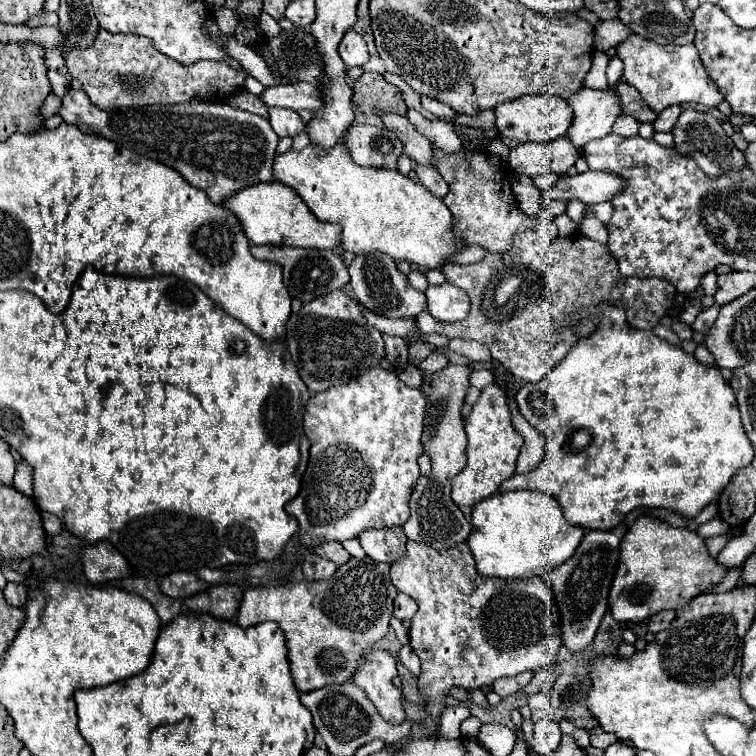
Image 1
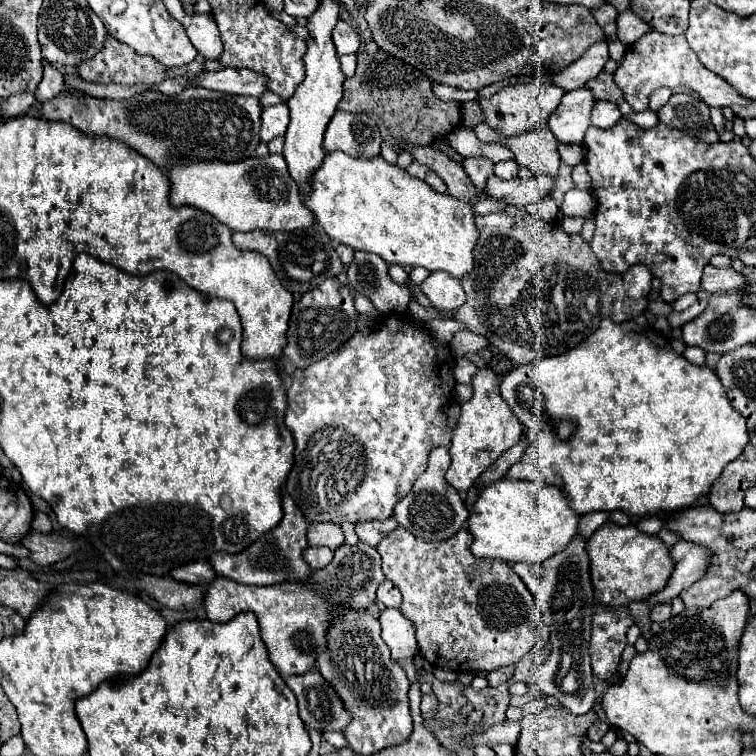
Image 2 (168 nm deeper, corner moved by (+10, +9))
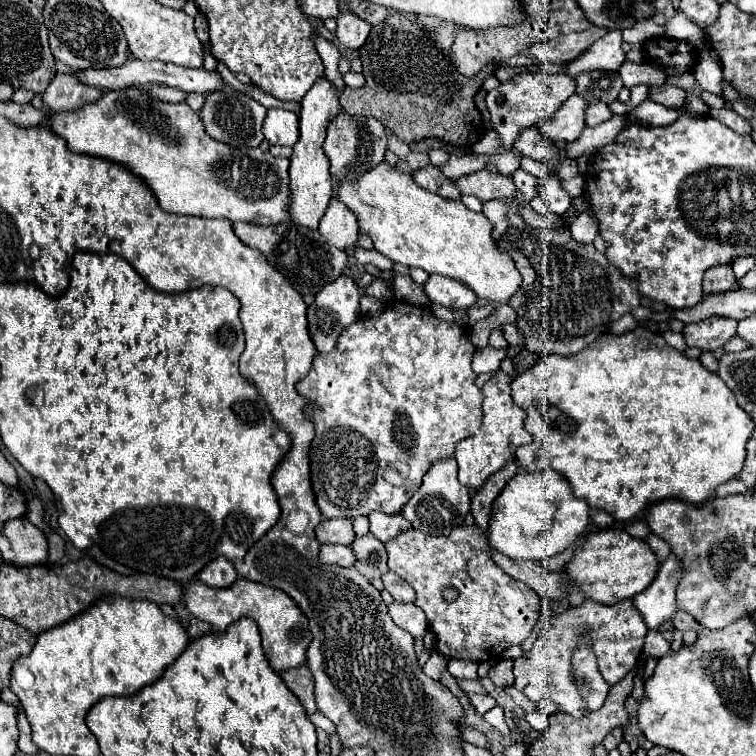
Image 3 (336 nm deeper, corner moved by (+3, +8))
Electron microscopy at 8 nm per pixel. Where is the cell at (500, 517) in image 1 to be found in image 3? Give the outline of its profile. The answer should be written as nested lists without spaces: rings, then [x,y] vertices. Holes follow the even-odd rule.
[[[545,469],[541,473],[517,473],[493,501],[487,541],[509,559],[543,561],[565,551],[589,525],[589,507],[577,499],[557,471]]]

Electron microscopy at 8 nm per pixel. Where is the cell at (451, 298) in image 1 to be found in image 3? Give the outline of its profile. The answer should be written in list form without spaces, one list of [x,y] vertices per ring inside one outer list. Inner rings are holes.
[[[429,277],[423,289],[431,303],[439,303],[449,309],[469,309],[477,301],[477,295],[473,295],[469,287],[449,277]]]

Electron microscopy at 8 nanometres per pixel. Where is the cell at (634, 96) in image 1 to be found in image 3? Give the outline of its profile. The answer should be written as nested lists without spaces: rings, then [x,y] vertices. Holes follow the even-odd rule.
[[[591,71],[575,77],[577,93],[589,103],[607,103],[617,101],[619,91],[623,89],[623,81],[617,71]]]

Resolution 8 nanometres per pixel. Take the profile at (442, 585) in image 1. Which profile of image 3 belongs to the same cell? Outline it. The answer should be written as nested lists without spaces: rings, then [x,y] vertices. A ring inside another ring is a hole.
[[[463,525],[463,527],[457,527],[447,537],[435,537],[435,535],[409,529],[393,537],[389,543],[385,543],[385,549],[389,553],[389,569],[415,589],[417,593],[415,605],[425,611],[429,629],[435,633],[435,651],[441,653],[443,657],[467,659],[475,663],[495,661],[501,657],[505,649],[513,645],[523,645],[523,641],[535,629],[539,619],[539,605],[541,605],[537,593],[525,583],[511,579],[501,567],[493,563],[493,557],[487,545],[487,535],[485,531],[481,531],[481,527]],[[447,587],[453,587],[459,593],[455,601],[447,601],[443,597],[443,591]]]

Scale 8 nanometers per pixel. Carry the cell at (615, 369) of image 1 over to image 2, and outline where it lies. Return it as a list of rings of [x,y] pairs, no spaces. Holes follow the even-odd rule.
[[[602,318],[598,330],[586,338],[580,346],[574,350],[568,350],[564,354],[558,354],[554,358],[538,358],[526,366],[514,368],[510,374],[500,384],[500,394],[506,400],[506,404],[512,408],[520,424],[526,428],[526,438],[528,446],[524,450],[524,456],[518,464],[514,464],[508,470],[508,478],[514,480],[534,480],[534,482],[548,482],[554,484],[562,490],[562,494],[568,498],[570,506],[578,514],[588,514],[588,512],[614,512],[622,510],[628,516],[648,516],[648,514],[660,514],[660,512],[674,512],[682,510],[686,506],[692,506],[702,494],[710,490],[710,486],[716,482],[716,478],[722,474],[724,466],[732,460],[736,460],[744,446],[748,444],[748,430],[746,430],[746,420],[730,406],[726,390],[716,376],[716,372],[708,366],[694,366],[690,364],[684,356],[676,354],[670,348],[670,340],[658,334],[656,330],[650,328],[640,328],[634,322],[622,322],[616,324],[610,318]]]

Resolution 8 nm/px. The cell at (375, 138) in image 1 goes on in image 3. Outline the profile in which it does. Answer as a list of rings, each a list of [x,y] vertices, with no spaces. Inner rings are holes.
[[[339,113],[327,127],[327,137],[325,137],[323,149],[325,149],[325,155],[331,161],[333,181],[339,183],[347,173],[349,175],[363,173],[369,167],[375,167],[385,159],[385,151],[387,151],[385,127],[375,117],[363,117],[363,115],[351,117],[347,113]]]

